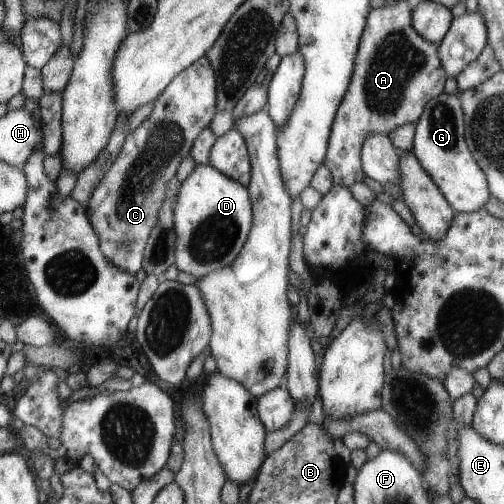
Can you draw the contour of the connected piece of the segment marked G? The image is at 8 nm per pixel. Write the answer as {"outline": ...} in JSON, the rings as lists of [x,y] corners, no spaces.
{"outline":[[[443,92],[432,98],[420,120],[415,124],[412,152],[422,163],[423,168],[443,191],[447,201],[456,213],[476,212],[484,209],[491,198],[490,183],[483,167],[467,143],[466,115],[459,94]]]}

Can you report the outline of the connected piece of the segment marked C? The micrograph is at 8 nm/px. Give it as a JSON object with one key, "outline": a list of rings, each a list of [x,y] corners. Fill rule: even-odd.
{"outline":[[[203,55],[164,89],[152,113],[127,134],[116,160],[88,200],[91,225],[99,235],[103,254],[120,270],[136,274],[142,268],[142,252],[146,252],[151,230],[159,224],[166,184],[176,177],[178,166],[217,113],[216,75],[210,62]]]}

